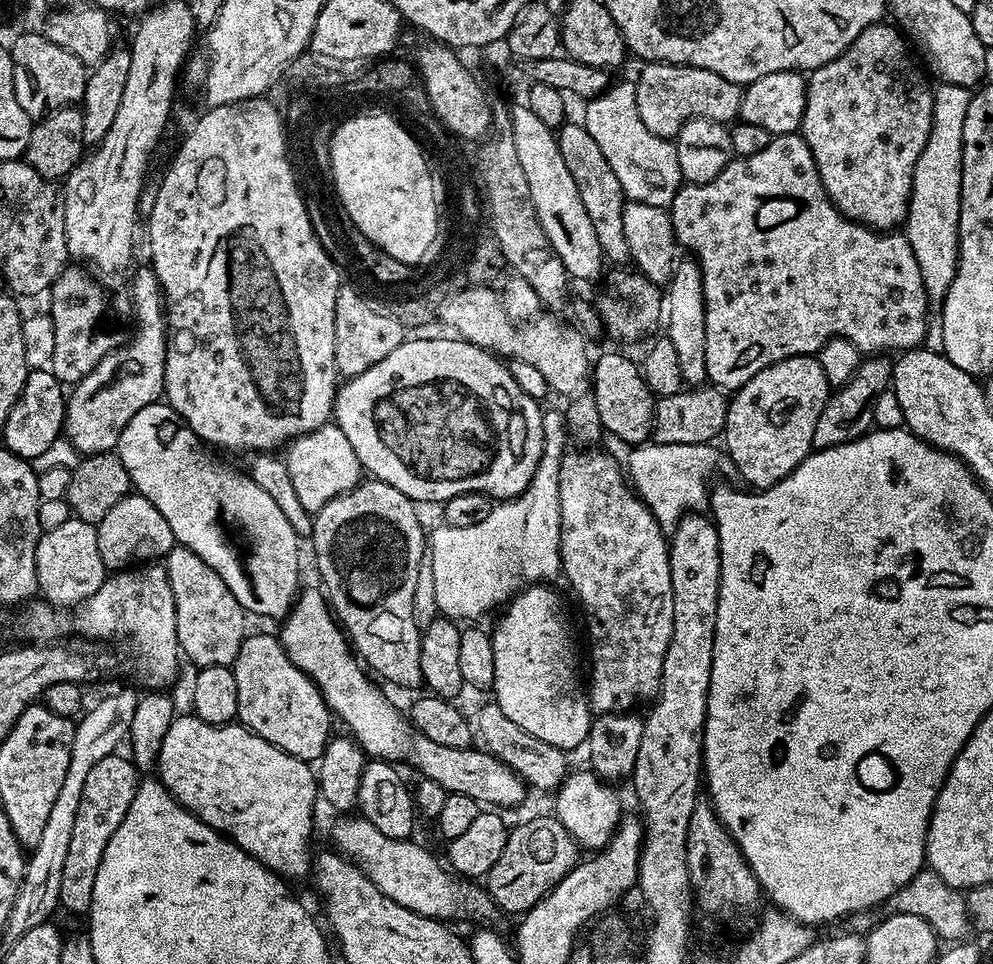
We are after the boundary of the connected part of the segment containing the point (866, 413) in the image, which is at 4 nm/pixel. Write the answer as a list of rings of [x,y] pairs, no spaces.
[[[872,354],[861,359],[855,374],[829,395],[822,414],[818,414],[818,426],[814,426],[812,439],[813,449],[842,446],[842,442],[854,442],[869,431],[874,402],[878,402],[883,392],[889,391],[892,366],[893,361],[880,354]]]

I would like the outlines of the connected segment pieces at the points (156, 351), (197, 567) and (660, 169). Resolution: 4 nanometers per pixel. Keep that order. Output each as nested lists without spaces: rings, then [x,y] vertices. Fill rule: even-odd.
[[[151,267],[138,269],[132,280],[132,306],[136,310],[136,337],[102,358],[96,371],[79,380],[67,393],[62,432],[81,457],[113,451],[122,438],[122,430],[126,430],[126,422],[138,410],[164,396],[168,334],[164,297]],[[120,368],[124,368],[125,376],[116,376]]]
[[[176,546],[166,557],[166,567],[170,578],[170,590],[174,590],[174,602],[176,603],[176,637],[180,643],[180,651],[197,669],[209,668],[210,666],[231,666],[236,662],[236,655],[242,646],[246,635],[244,619],[246,613],[244,607],[230,594],[226,582],[198,554],[194,554],[188,548]]]
[[[633,81],[611,85],[599,96],[587,101],[582,117],[584,128],[588,129],[594,142],[601,147],[602,154],[610,168],[622,183],[625,197],[630,201],[667,209],[671,207],[677,190],[684,179],[675,143],[667,137],[654,135],[647,130],[638,114],[636,86]]]

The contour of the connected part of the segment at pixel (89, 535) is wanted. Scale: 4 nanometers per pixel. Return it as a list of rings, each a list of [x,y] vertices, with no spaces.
[[[67,518],[41,535],[36,547],[36,586],[47,603],[72,610],[88,600],[102,586],[106,569],[98,550],[97,525]]]

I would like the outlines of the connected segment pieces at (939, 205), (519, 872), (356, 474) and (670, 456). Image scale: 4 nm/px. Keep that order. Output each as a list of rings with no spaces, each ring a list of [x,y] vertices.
[[[940,82],[937,85],[932,94],[930,138],[914,166],[912,197],[906,221],[906,235],[914,250],[914,258],[918,258],[922,282],[932,302],[943,301],[954,282],[956,263],[960,260],[960,191],[964,157],[962,126],[966,126],[966,110],[973,98],[973,93],[963,84]]]
[[[555,815],[536,816],[508,833],[506,850],[488,871],[486,887],[490,898],[501,913],[529,912],[581,859],[582,852],[575,838]]]
[[[329,422],[305,436],[298,436],[287,445],[283,462],[290,470],[290,482],[294,482],[294,491],[310,513],[318,513],[326,502],[346,494],[362,480],[362,469],[354,446],[346,439],[346,434],[335,422]]]
[[[645,442],[635,445],[631,449],[632,452],[628,456],[628,464],[626,460],[626,475],[636,490],[636,495],[643,500],[644,504],[654,514],[654,518],[658,521],[661,528],[668,530],[673,527],[675,521],[681,516],[699,509],[700,503],[707,501],[710,496],[710,483],[708,479],[716,472],[716,467],[720,464],[720,456],[722,460],[722,452],[715,443],[711,444],[653,444]]]

